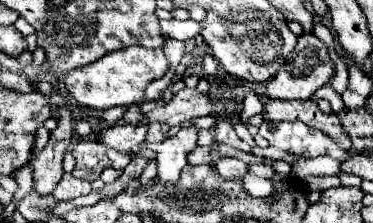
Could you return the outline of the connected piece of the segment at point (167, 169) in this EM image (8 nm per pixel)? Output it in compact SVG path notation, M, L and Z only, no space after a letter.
M183 128L177 132L175 138L169 138L161 143L143 142L142 147L153 150L157 156L157 180L159 182L173 182L177 184L181 170L187 166L187 156L195 148L197 142L197 128Z

